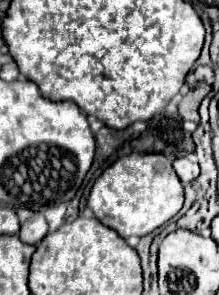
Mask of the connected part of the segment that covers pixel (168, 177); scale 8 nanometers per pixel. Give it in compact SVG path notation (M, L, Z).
M133 152L105 168L105 172L95 180L87 204L95 218L113 228L119 236L145 236L163 226L181 210L183 186L167 156Z

